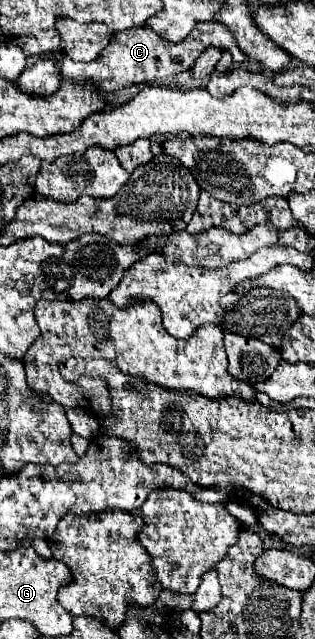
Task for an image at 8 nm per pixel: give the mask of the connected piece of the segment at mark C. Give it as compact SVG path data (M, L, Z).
M211 20L211 22L201 22L199 26L195 26L195 30L179 44L163 42L163 38L159 38L153 30L139 28L139 30L127 30L123 34L115 34L111 38L111 44L93 62L81 64L81 62L73 62L69 56L65 56L57 64L59 64L61 78L67 80L67 82L85 82L85 84L93 84L95 88L101 88L101 90L107 90L107 92L115 92L115 90L121 90L125 86L153 82L153 80L159 80L163 76L187 70L187 68L193 66L193 62L209 46L215 46L219 50L231 52L233 60L239 62L239 64L247 62L247 56L243 56L243 52L237 48L237 42L231 36L231 32L221 22Z

